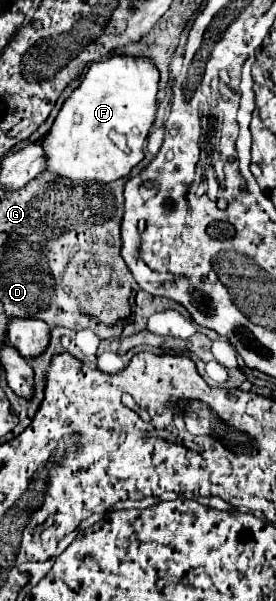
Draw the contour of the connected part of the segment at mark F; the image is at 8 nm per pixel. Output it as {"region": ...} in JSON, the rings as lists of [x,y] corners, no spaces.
{"region":[[[113,55],[105,61],[93,63],[85,73],[81,85],[63,103],[51,131],[43,139],[47,171],[53,171],[71,181],[103,181],[111,183],[129,177],[131,169],[145,157],[145,139],[157,113],[157,83],[159,71],[153,57],[147,55]]]}

